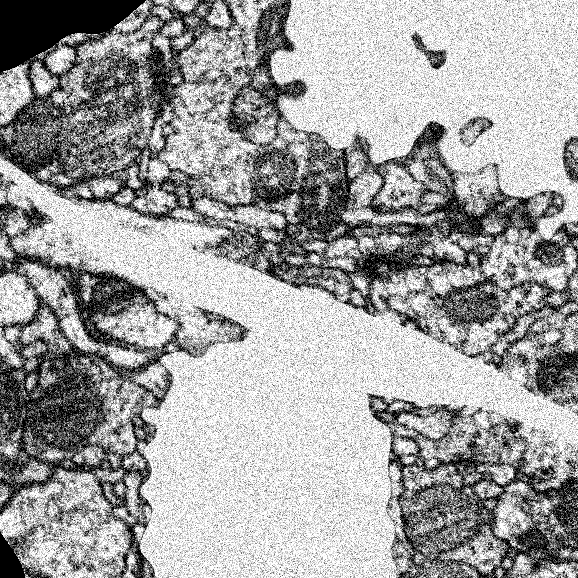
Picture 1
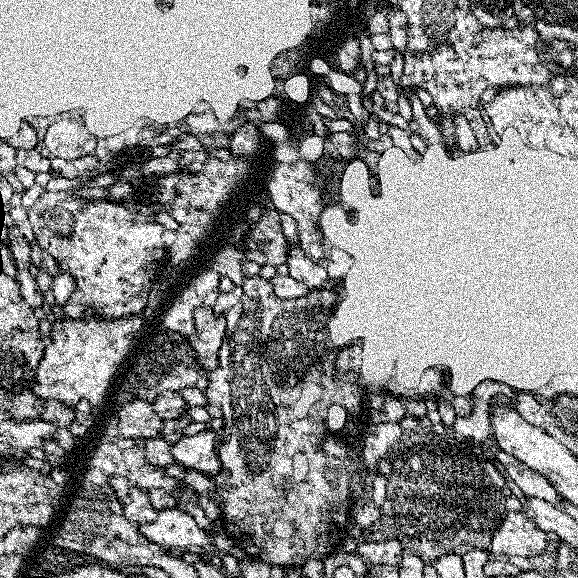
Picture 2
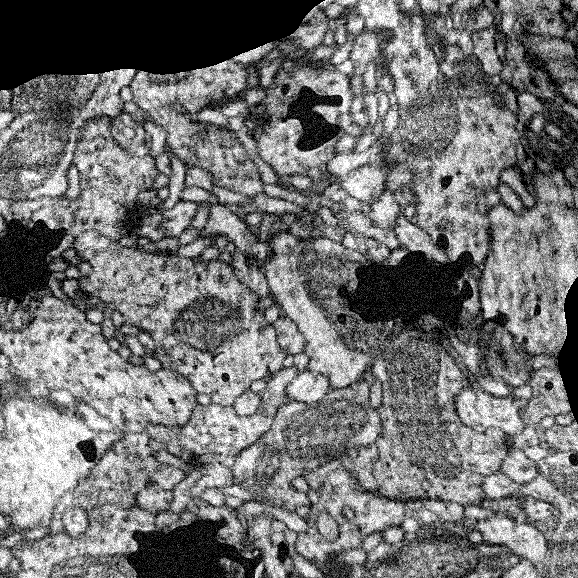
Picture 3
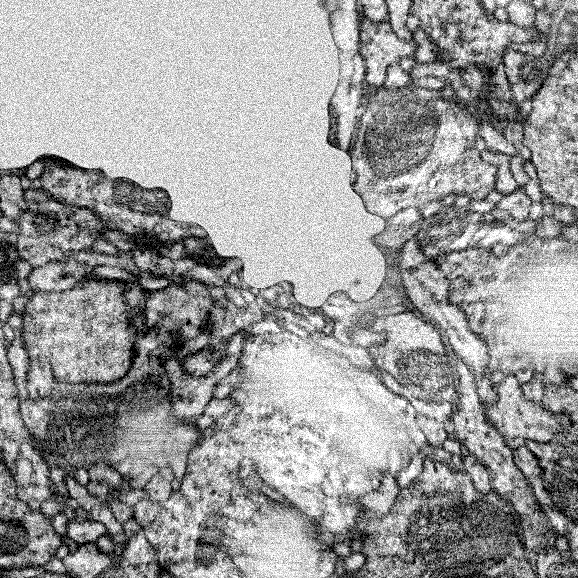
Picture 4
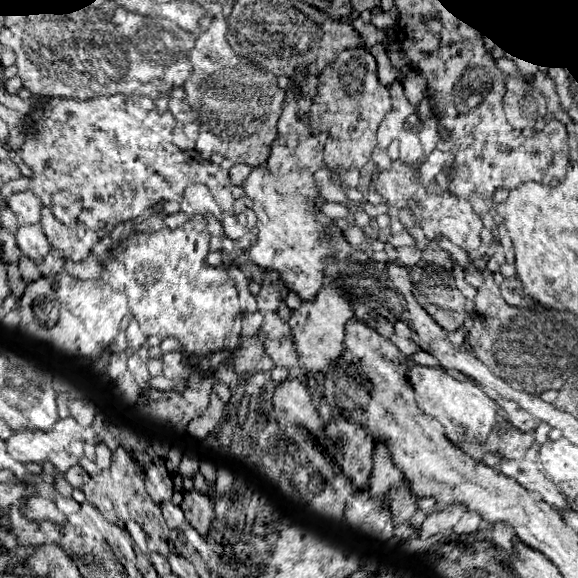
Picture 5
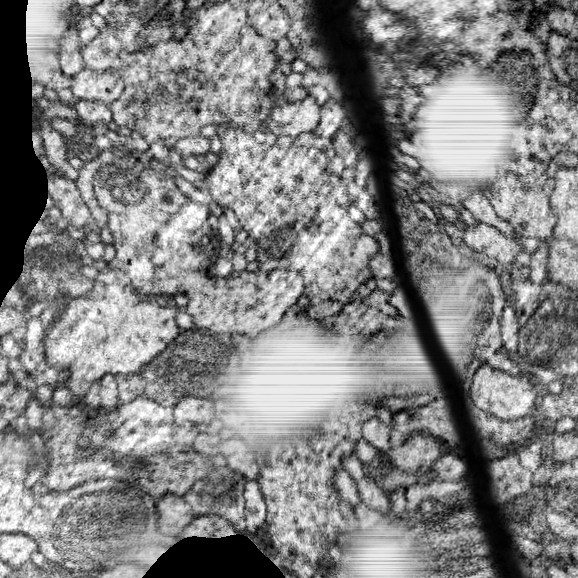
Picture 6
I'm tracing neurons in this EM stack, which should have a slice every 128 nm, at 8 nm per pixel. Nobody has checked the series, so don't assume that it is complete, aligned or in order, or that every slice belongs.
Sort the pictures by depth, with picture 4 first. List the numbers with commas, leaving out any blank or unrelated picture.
4, 1, 5, 2, 6, 3

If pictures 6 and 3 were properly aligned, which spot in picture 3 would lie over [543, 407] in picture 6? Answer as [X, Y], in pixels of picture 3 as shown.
[517, 419]

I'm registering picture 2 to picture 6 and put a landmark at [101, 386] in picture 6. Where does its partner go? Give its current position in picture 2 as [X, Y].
[82, 415]

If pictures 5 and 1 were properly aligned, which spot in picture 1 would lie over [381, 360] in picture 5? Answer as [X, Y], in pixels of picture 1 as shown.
[196, 329]

